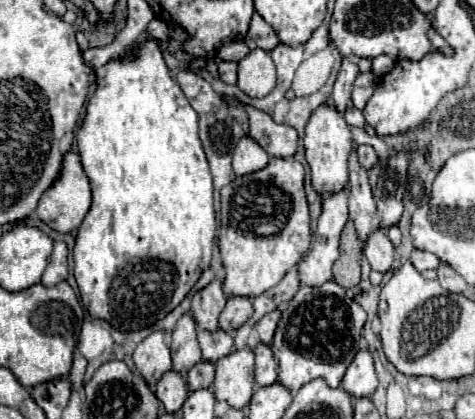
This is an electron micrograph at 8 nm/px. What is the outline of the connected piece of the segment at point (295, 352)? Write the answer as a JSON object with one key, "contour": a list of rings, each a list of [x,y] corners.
{"contour":[[[326,281],[326,285],[320,287],[302,285],[288,309],[282,311],[282,319],[272,339],[272,351],[280,367],[278,381],[286,385],[292,395],[316,377],[324,377],[330,387],[338,387],[360,347],[364,321],[366,311],[348,297],[348,291],[336,281]]]}

